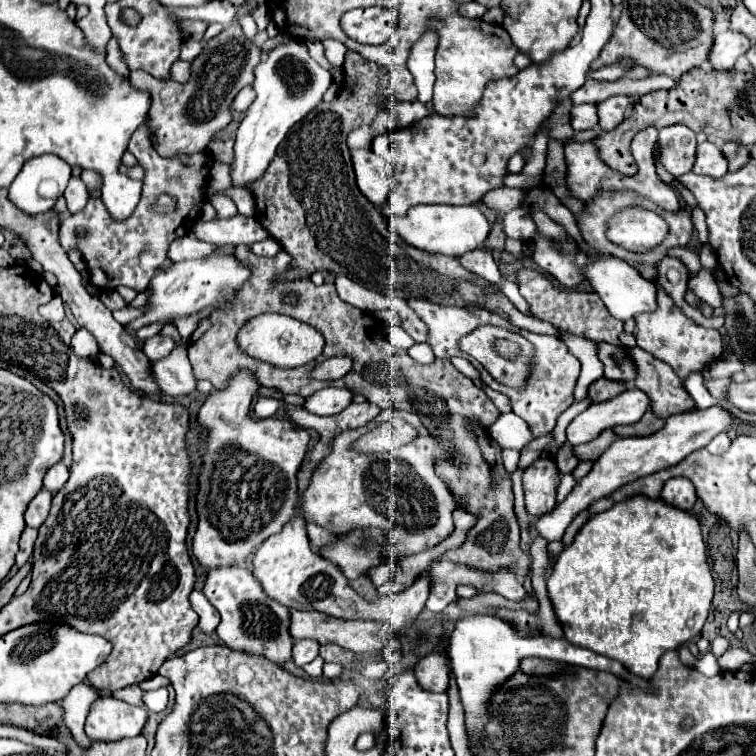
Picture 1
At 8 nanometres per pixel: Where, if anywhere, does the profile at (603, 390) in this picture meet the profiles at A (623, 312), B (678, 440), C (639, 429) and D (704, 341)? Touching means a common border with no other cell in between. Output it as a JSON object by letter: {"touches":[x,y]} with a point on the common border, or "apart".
{"A":"apart","B":"apart","C":"apart","D":"apart"}

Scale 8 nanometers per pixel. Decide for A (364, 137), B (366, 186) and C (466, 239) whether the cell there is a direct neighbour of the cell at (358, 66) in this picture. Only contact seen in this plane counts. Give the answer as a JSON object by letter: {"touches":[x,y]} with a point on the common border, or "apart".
{"A":{"touches":[349,134]},"B":{"touches":[357,184]},"C":{"touches":[416,247]}}

